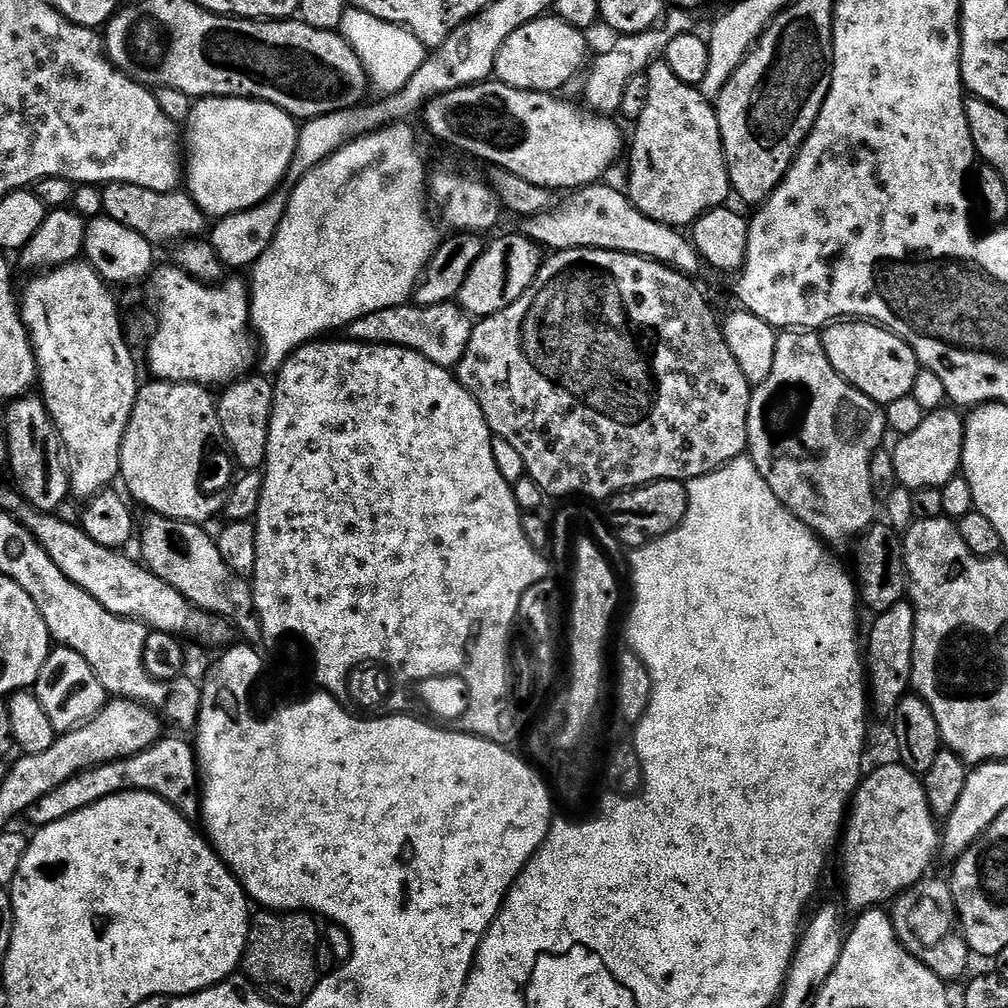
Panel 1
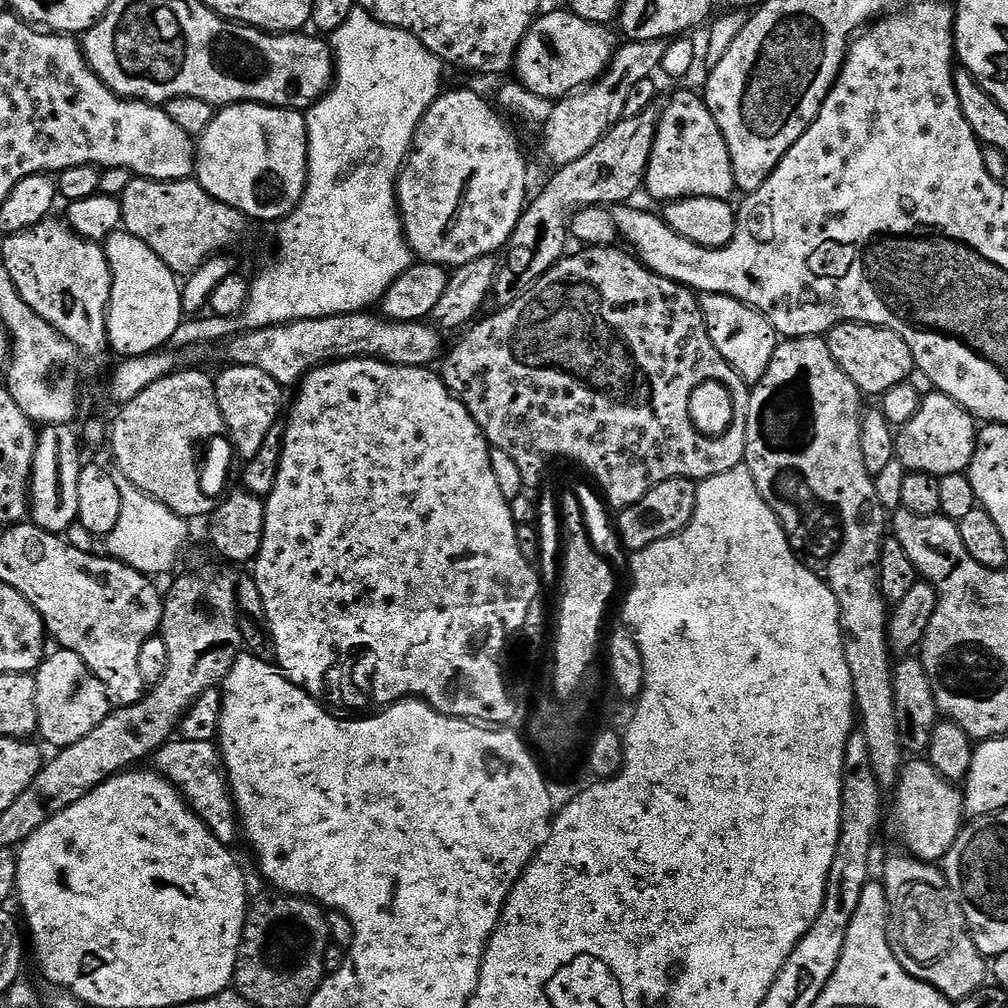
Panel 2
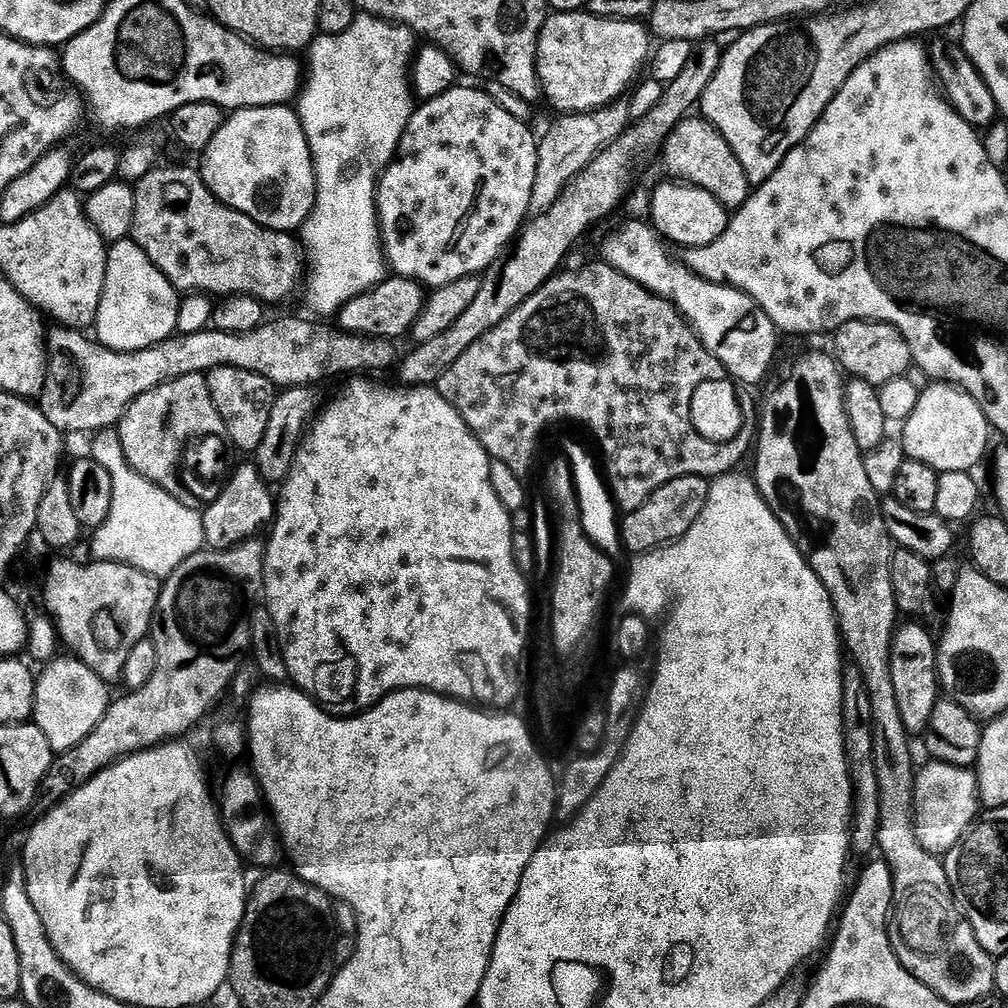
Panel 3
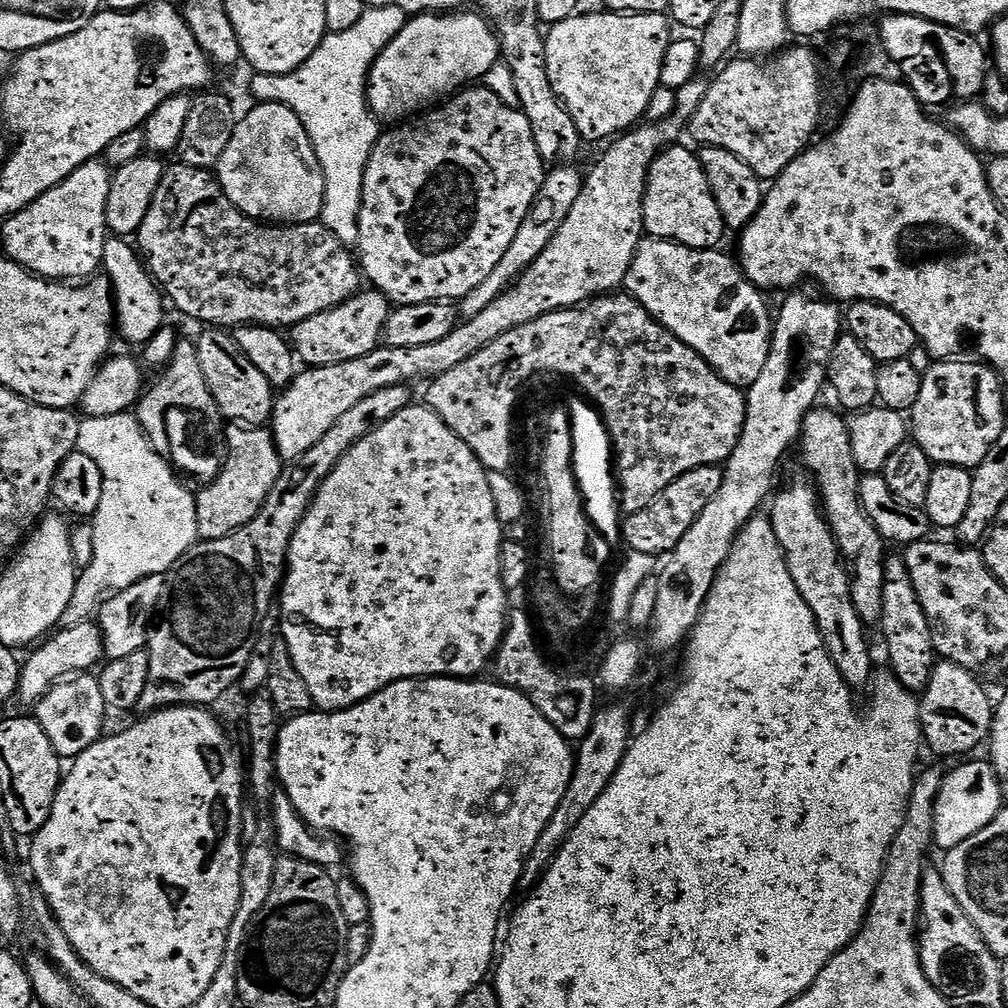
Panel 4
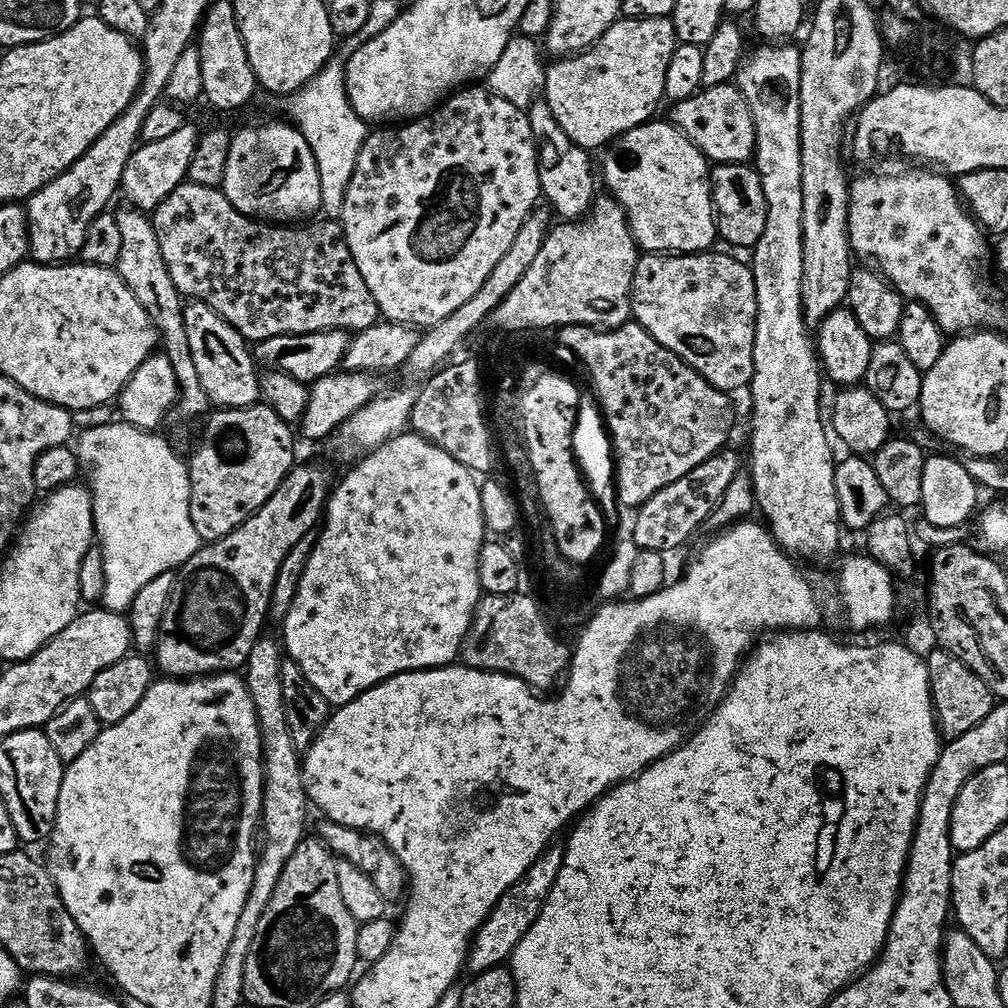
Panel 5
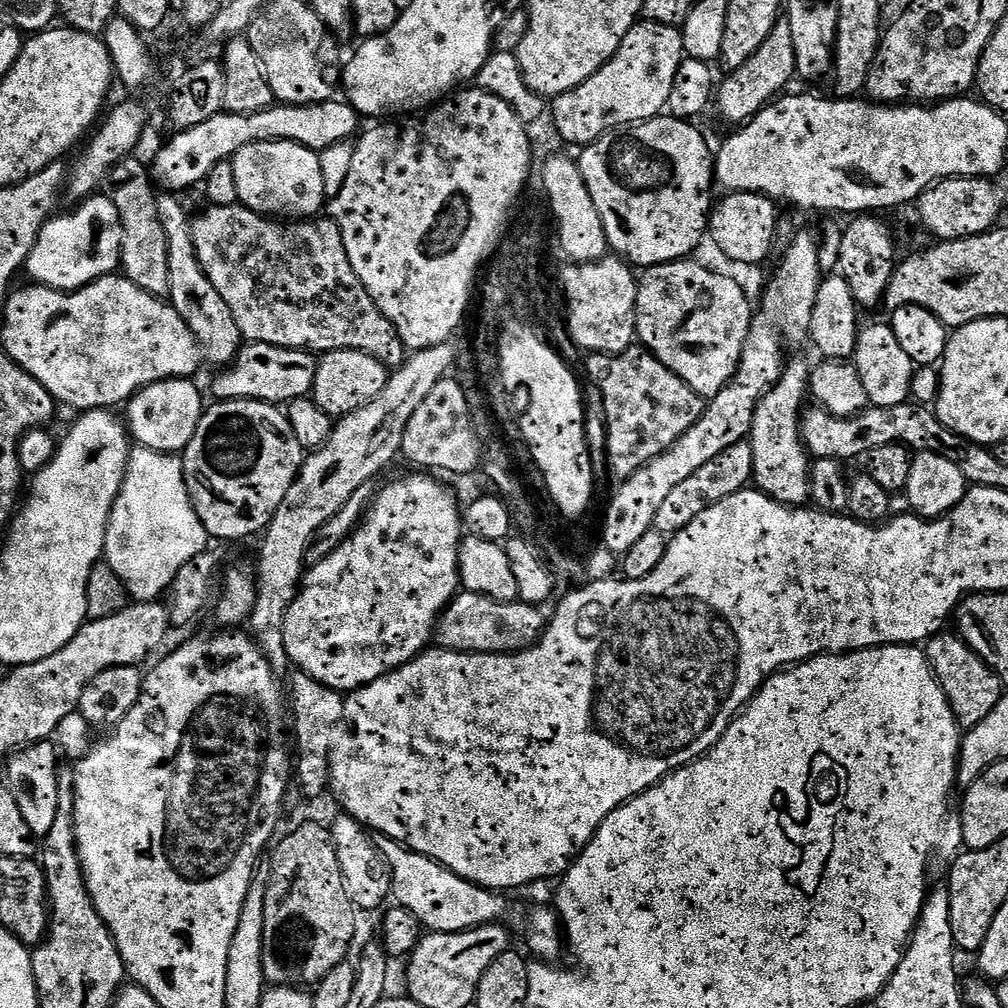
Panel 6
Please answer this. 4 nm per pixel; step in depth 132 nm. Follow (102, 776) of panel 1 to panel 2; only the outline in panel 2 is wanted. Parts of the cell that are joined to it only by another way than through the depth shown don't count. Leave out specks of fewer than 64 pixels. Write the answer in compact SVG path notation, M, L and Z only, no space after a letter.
M181 738L167 740L151 756L150 764L155 771L166 777L178 789L188 807L218 838L218 842L232 846L242 836L236 803L232 801L232 789L228 787L228 773L224 770L224 761L220 758L220 749L213 741L186 741Z

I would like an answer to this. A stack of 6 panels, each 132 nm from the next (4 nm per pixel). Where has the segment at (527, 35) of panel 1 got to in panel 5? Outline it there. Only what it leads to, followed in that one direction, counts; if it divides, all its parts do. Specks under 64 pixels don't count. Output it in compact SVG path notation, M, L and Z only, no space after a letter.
M621 18L616 21L614 26L610 26L610 30L606 32L603 38L599 40L592 48L587 48L584 52L577 52L576 55L567 58L560 58L555 61L556 65L547 69L545 78L543 99L548 103L550 108L554 110L554 118L558 118L558 124L562 126L562 130L566 130L566 134L578 145L579 148L587 148L595 150L603 144L611 145L613 142L626 135L630 130L634 130L638 126L649 123L653 119L652 116L659 106L660 100L665 99L664 91L666 90L666 72L670 70L670 60L674 58L674 50L677 46L676 26L671 19L663 20L633 20L631 18Z

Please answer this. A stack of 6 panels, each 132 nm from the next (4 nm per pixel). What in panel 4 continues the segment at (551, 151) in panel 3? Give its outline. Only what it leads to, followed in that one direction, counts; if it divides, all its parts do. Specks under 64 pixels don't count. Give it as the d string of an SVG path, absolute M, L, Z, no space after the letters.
M556 166L545 175L538 190L538 198L534 198L528 216L522 218L522 226L518 226L518 234L514 234L514 242L510 242L510 250L502 254L502 259L499 260L498 266L494 266L494 270L490 270L490 278L486 278L486 282L474 286L470 294L466 294L458 301L458 312L463 319L469 320L474 318L474 314L482 314L482 310L486 310L490 302L497 300L504 291L512 287L516 279L536 261L538 254L542 254L542 250L550 246L550 242L558 234L558 229L562 227L562 222L566 222L566 214L574 210L574 202L578 202L578 194L582 194L585 173L572 167L576 166Z

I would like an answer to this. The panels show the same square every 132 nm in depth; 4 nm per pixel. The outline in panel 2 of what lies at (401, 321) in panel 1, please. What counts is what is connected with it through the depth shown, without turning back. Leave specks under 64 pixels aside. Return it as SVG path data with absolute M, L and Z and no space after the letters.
M371 311L348 312L337 316L327 316L326 318L314 318L313 320L299 320L289 324L279 324L269 328L254 328L241 331L233 335L227 341L229 365L241 364L242 366L254 366L262 370L265 374L270 374L274 382L281 386L299 385L300 381L308 372L315 368L321 368L323 364L332 364L335 360L381 360L387 364L397 364L398 366L410 366L411 368L423 368L431 365L432 359L436 355L439 357L440 336L431 323L428 322L394 322L386 320L379 314Z

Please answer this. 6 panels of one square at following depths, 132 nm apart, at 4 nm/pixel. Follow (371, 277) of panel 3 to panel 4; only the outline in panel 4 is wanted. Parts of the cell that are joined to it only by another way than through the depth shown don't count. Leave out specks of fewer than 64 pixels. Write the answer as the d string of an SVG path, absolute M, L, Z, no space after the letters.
M398 6L365 7L362 19L352 29L328 32L318 50L314 50L314 54L310 54L310 58L306 58L306 62L298 66L298 70L281 76L256 74L251 77L252 92L257 96L257 101L285 104L302 122L324 175L324 205L320 211L320 220L346 246L355 245L360 238L362 178L366 174L366 162L382 131L381 125L368 107L368 75L382 50L390 46L395 36L408 25L409 19L409 13Z

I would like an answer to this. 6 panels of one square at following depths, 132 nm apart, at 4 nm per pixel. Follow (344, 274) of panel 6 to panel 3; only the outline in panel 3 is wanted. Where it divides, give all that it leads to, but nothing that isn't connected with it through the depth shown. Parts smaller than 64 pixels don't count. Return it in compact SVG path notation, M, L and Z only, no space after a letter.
M158 166L146 178L135 181L134 226L130 239L142 246L146 258L166 274L177 292L207 294L212 298L252 296L266 306L280 304L295 294L306 276L306 253L303 243L293 233L270 230L254 222L254 218L226 206L208 189L195 167L164 167Z

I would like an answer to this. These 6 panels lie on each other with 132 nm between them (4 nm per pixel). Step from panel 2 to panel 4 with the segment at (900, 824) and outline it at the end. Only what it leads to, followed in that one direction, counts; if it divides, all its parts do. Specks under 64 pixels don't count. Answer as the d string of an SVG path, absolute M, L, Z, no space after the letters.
M987 759L960 762L952 773L945 775L940 784L938 798L934 806L935 847L947 850L958 846L958 842L966 842L966 838L974 838L982 826L990 826L994 818L1005 807L1006 793L1000 788L1000 779L995 768Z

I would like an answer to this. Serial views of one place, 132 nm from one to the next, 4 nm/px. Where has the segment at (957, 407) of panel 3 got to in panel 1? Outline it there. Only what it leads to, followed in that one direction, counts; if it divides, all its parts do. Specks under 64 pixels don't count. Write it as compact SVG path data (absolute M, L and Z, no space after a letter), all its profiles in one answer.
M943 406L935 412L929 412L924 417L922 426L911 434L899 437L895 442L896 448L891 449L894 458L894 471L898 473L898 485L902 488L943 488L946 482L950 482L962 472L962 454L964 453L964 422L965 417L959 416L957 409L952 406Z

